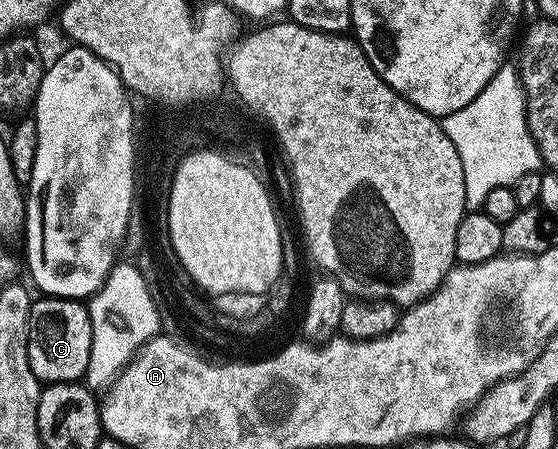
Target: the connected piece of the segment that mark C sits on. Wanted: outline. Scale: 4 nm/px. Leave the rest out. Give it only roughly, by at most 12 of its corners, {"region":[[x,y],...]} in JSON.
{"region":[[36,299],[28,361],[44,385],[89,373],[94,330],[82,301]]}

